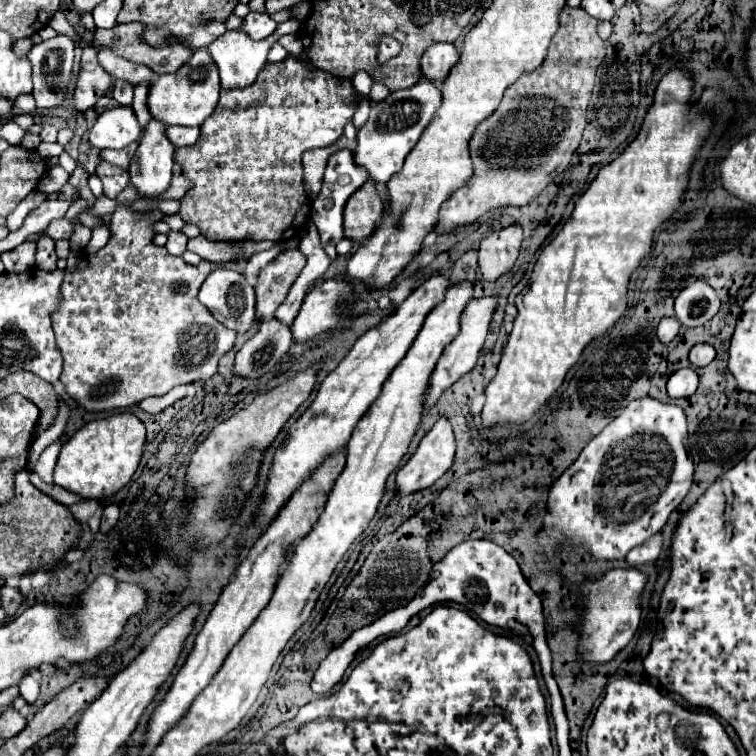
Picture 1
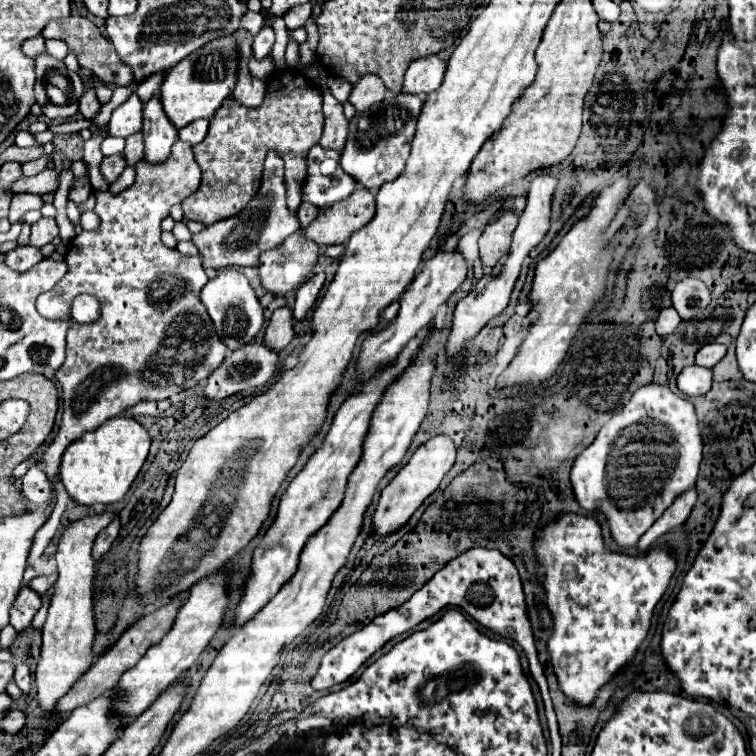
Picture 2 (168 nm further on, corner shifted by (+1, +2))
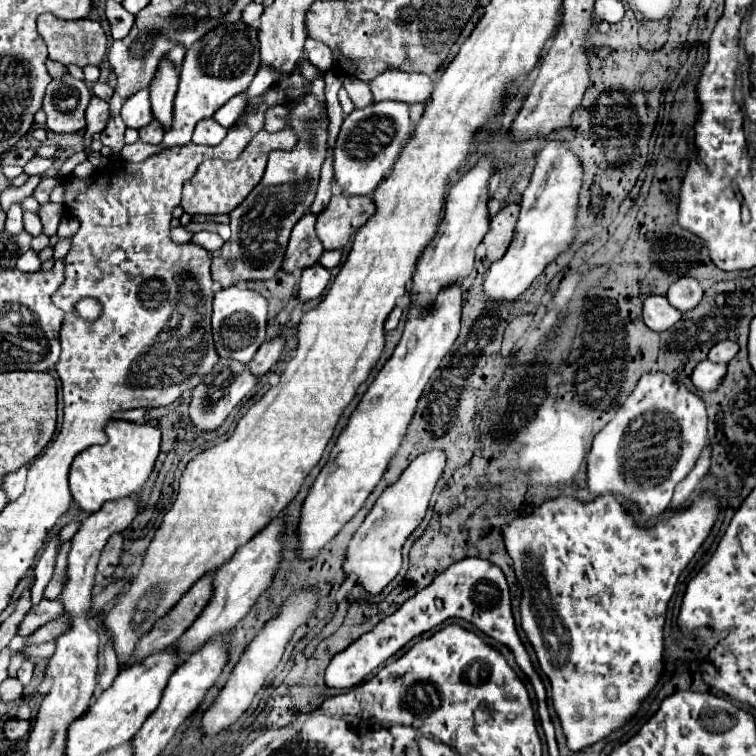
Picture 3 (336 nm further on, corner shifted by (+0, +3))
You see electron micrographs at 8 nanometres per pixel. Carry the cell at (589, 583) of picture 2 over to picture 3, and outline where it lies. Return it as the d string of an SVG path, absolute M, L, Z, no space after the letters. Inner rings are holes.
M703 489L689 507L671 517L661 517L649 529L639 527L613 495L601 495L593 501L549 499L525 517L503 525L503 545L513 559L523 591L521 627L535 649L541 671L551 681L553 707L571 751L583 751L627 725L665 673L663 627L667 603L675 593L681 571L709 537L717 517L719 499Z

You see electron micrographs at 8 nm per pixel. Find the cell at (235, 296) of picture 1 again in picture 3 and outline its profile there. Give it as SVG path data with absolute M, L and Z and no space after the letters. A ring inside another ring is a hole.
M227 287L215 293L211 329L219 357L249 363L255 351L265 341L265 327L267 327L267 299L261 297L257 291L243 287Z

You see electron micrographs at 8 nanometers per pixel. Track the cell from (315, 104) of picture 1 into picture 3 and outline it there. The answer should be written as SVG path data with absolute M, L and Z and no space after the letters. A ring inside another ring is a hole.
M287 127L279 133L267 133L259 131L247 149L241 153L239 159L235 161L215 161L215 159L205 159L195 175L183 185L183 201L181 207L189 215L221 215L221 213L231 213L247 195L249 191L261 181L267 165L267 155L273 149L283 149L289 151L297 143L295 133Z

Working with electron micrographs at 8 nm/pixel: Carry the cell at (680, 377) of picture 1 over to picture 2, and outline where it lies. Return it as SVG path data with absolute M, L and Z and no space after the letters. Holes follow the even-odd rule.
M690 366L684 368L678 378L676 378L678 390L686 396L702 396L710 390L712 384L712 370L710 368L702 368L702 366Z

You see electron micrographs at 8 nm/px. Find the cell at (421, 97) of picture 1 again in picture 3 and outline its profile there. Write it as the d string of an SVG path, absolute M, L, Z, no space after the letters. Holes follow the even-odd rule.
M375 103L363 109L353 109L339 131L333 149L333 171L335 183L345 195L373 195L381 183L385 171L395 163L403 135L411 129L409 105L405 103Z

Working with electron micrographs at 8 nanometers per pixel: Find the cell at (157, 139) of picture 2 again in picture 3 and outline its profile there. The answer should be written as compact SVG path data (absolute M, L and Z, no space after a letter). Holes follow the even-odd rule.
M163 57L149 89L151 89L153 115L163 123L165 131L167 127L171 127L171 111L177 87L179 87L179 69L167 57Z

